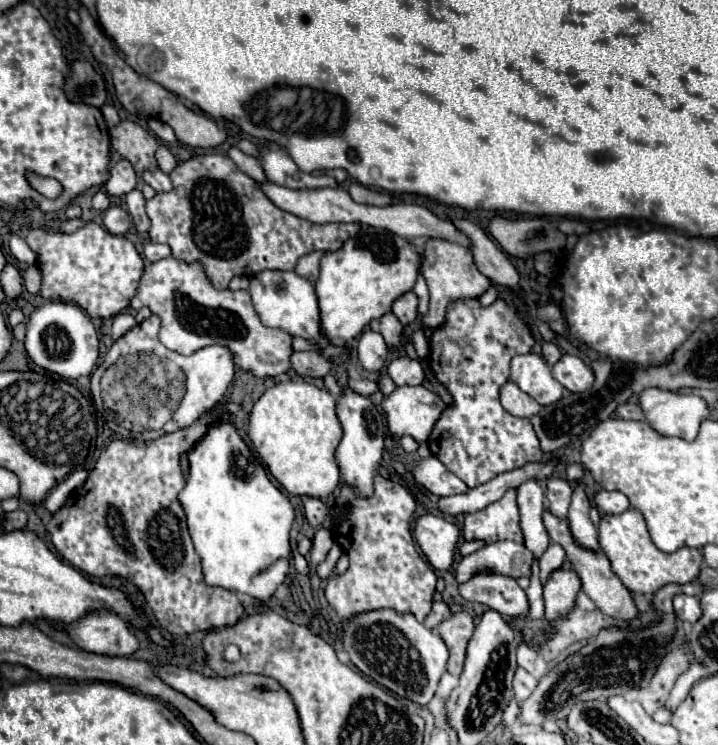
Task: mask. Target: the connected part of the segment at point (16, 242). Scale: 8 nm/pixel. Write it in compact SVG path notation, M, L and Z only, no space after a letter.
M12 235L10 237L10 251L22 263L36 263L34 251L28 247L28 243L20 235Z

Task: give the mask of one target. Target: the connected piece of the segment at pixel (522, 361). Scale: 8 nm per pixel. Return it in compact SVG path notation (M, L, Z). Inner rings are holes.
M536 353L516 355L512 359L510 379L540 405L556 403L564 393L564 387L552 377L546 361Z

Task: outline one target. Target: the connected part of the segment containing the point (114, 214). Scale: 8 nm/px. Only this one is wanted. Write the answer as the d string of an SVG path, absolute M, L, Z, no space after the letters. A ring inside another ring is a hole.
M108 207L102 215L102 221L104 221L104 227L114 235L124 235L130 229L128 213L122 207Z

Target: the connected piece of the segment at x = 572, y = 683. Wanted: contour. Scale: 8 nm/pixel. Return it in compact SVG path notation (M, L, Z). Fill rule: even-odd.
M664 585L654 595L654 605L664 613L662 623L642 629L642 631L622 631L618 627L604 629L596 639L592 639L578 653L566 657L560 665L556 665L548 675L544 675L532 695L520 705L518 721L522 725L542 725L544 721L566 719L570 713L570 703L576 701L594 701L606 699L612 695L622 695L636 687L646 687L664 657L664 647L674 635L674 613L672 613L672 597L678 593L692 593L690 585Z

